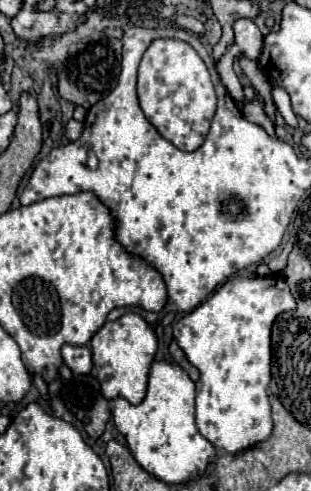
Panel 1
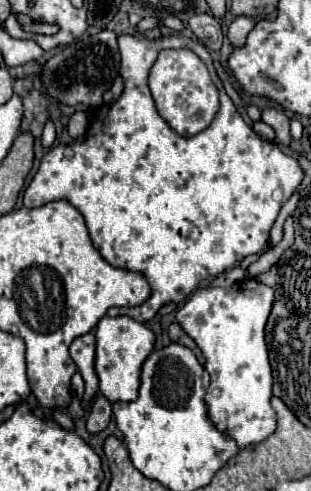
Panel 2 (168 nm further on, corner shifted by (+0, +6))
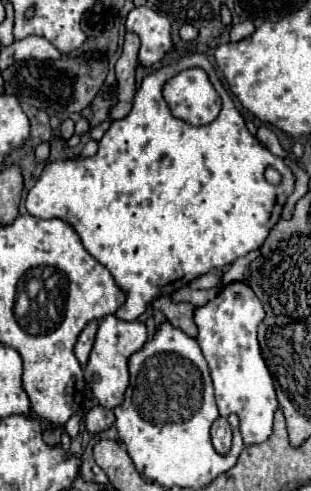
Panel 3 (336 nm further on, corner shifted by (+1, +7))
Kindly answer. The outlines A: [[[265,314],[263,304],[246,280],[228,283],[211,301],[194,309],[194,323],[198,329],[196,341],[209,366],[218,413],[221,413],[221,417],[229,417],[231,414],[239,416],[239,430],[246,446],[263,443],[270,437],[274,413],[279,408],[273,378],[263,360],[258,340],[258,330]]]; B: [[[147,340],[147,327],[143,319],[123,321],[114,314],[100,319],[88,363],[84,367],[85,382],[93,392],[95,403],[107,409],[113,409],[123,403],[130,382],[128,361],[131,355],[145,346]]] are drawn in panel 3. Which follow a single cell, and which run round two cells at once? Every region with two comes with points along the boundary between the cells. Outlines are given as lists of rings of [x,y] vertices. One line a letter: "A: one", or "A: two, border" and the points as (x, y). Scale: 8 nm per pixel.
A: one
B: one

